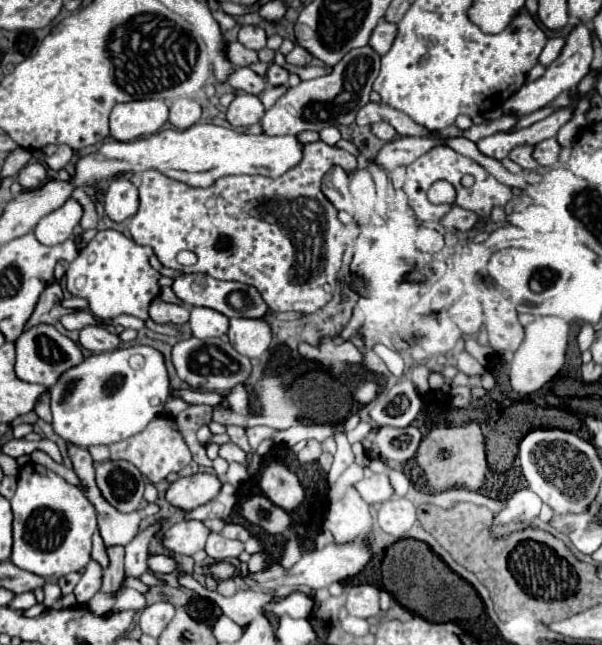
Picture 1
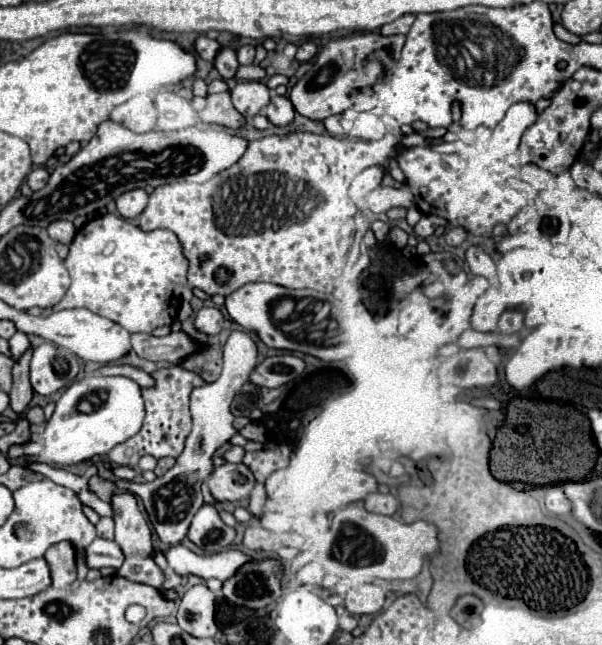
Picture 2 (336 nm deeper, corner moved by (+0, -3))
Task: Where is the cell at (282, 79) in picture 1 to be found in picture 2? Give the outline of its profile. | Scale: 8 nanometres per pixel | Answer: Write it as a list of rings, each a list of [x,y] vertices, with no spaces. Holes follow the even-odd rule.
[[[275,94],[275,96],[271,96],[269,104],[265,106],[265,116],[275,126],[289,126],[295,118],[295,110],[293,110],[293,104],[289,102],[287,96],[277,96]]]

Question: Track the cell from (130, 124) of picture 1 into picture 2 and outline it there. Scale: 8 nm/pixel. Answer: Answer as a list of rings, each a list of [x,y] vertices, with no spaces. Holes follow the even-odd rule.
[[[131,98],[111,112],[111,120],[123,124],[131,132],[143,134],[143,132],[151,132],[155,128],[157,110],[155,110],[153,100]]]

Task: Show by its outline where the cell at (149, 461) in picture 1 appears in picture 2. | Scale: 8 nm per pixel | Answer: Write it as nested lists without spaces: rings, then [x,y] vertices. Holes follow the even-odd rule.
[[[169,366],[169,368],[161,368],[157,372],[151,374],[155,384],[151,388],[141,388],[143,400],[145,400],[145,420],[141,430],[131,436],[129,440],[125,440],[125,444],[117,444],[117,448],[113,448],[107,458],[109,462],[113,462],[115,466],[131,466],[135,468],[139,458],[145,454],[151,454],[153,458],[165,458],[165,456],[173,456],[177,458],[183,452],[183,444],[185,438],[191,432],[191,416],[189,416],[189,394],[193,392],[193,388],[203,386],[205,380],[191,370],[185,370],[183,366]]]

